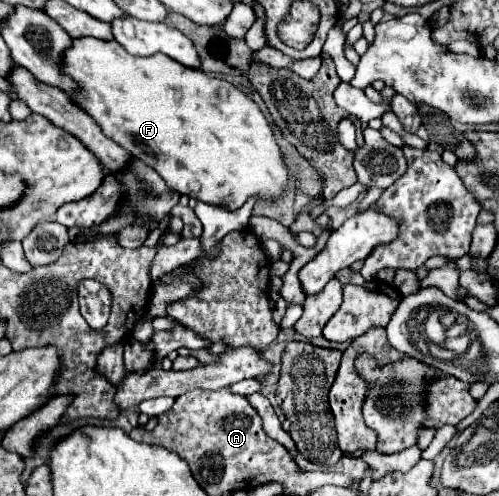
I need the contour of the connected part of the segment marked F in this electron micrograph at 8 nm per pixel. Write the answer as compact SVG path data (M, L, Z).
M75 38L71 44L73 46L63 52L59 66L61 74L67 74L77 84L75 94L69 94L69 98L99 124L103 134L151 166L171 190L201 202L219 202L229 208L239 208L249 196L275 198L281 194L289 170L265 116L239 88L227 80L211 78L201 70L191 70L165 54L147 58L131 56L115 40L101 42L99 38Z

